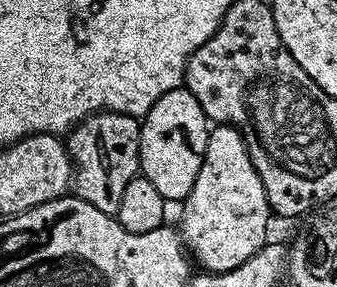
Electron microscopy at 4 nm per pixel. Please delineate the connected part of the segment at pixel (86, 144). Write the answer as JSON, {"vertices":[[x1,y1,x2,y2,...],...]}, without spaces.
{"vertices":[[101,111,72,128,66,146,72,154,74,191,79,199,94,205,94,209,102,209,102,213,116,216,126,185,137,178,140,170,140,125,137,116]]}

